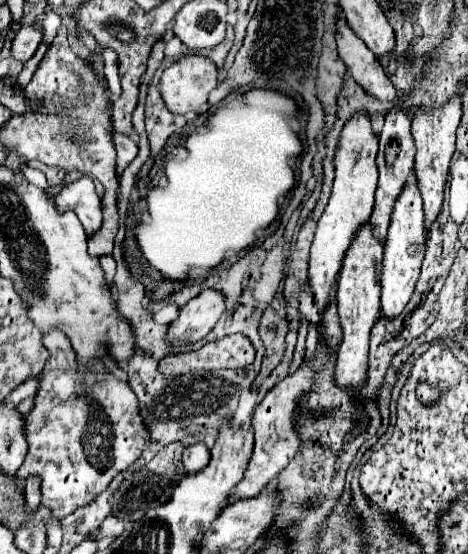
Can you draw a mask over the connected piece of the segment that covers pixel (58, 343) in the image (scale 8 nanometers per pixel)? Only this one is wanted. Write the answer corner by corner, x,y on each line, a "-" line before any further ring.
49,331
43,333
43,345
49,349
51,357
45,363
45,369
37,375
37,391
33,399
33,407
25,419
25,439
29,445
27,457
17,471
17,483
25,481
29,475
41,477
41,505
53,511
57,519
63,519
71,515
77,507
93,501
109,483
111,479
125,471
129,465
137,461
137,457
145,451
145,445
149,445
149,433
145,425
141,425
141,417
137,413
137,397
129,383
111,371
101,361
89,361
87,371
79,373
79,363
75,357
75,351
61,331

